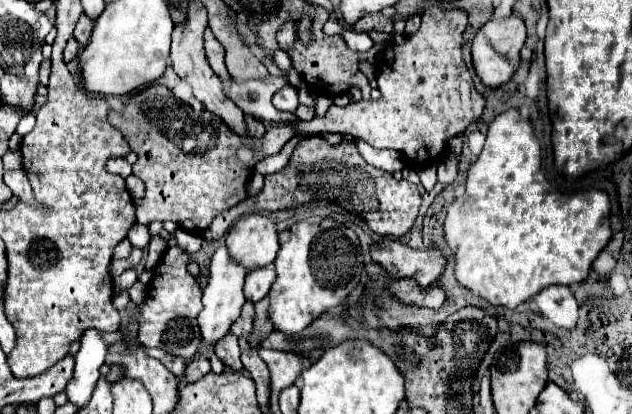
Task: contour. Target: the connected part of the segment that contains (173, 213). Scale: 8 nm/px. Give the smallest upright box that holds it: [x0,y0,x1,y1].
[109,85,293,235]

